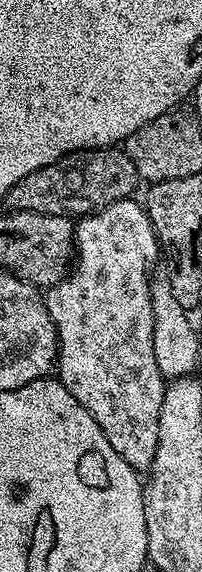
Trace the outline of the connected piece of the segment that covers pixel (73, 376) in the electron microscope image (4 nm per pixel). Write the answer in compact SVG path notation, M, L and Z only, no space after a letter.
M134 199L117 201L81 218L73 226L72 245L76 250L72 268L44 293L48 315L58 332L56 376L64 387L68 387L68 391L72 391L76 403L83 405L88 415L96 419L108 443L112 443L112 451L116 451L116 455L120 455L120 459L132 468L149 470L156 455L161 403L167 384L160 367L156 367L156 355L152 351L152 277L146 274L146 257L159 252L154 228L139 202L137 205Z

